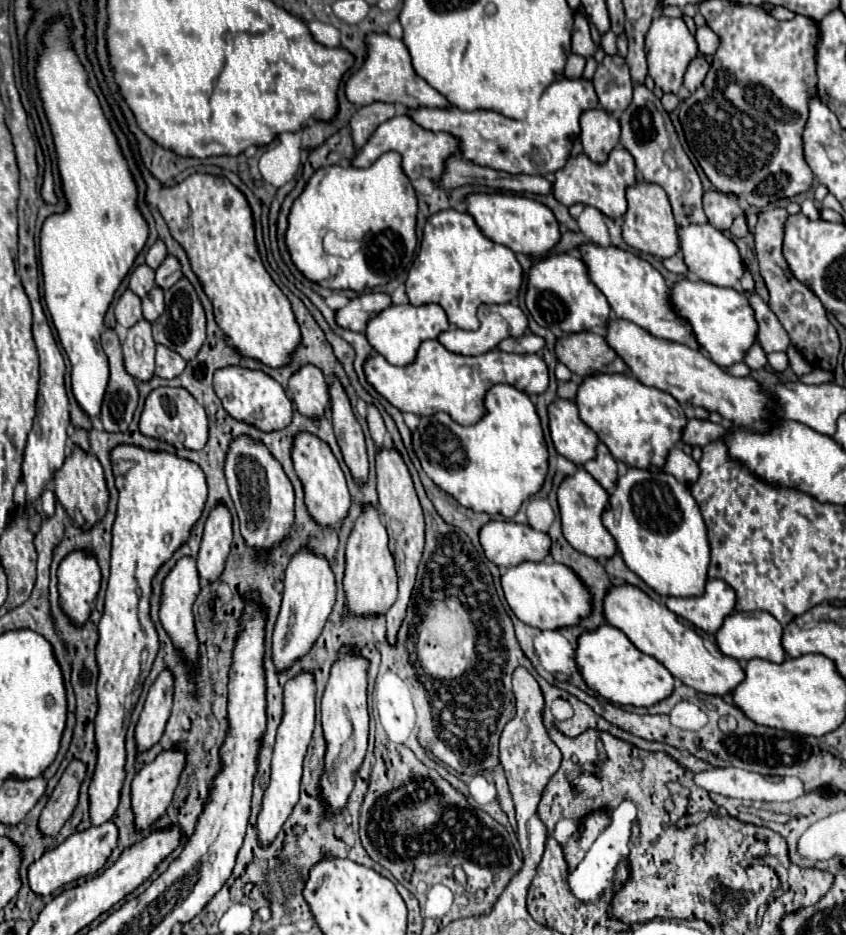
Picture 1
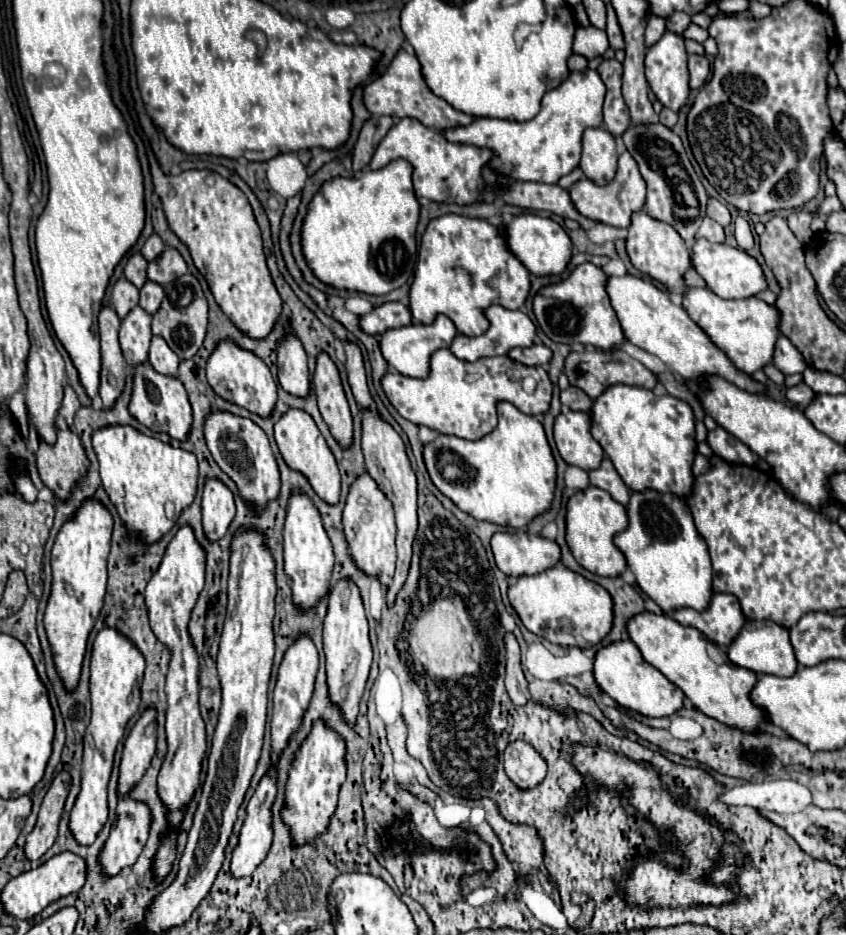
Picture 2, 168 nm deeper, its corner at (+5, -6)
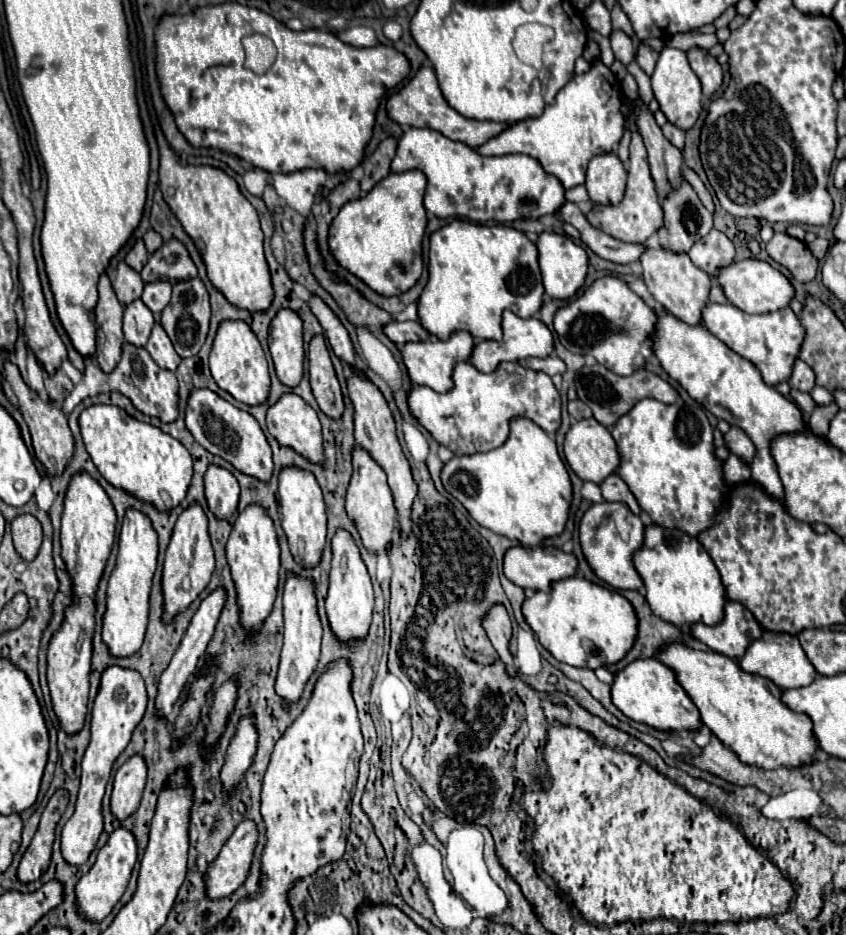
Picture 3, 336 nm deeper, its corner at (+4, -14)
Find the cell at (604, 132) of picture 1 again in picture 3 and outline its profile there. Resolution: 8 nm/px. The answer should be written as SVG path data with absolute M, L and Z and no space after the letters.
M601 154L589 162L585 188L593 204L619 204L625 196L627 170L615 154Z

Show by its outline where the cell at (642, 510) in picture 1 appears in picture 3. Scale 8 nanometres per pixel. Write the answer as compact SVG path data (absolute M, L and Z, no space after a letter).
M659 524L645 528L645 544L633 556L635 568L645 584L645 598L661 620L675 626L707 624L715 626L725 614L725 588L721 574L715 568L705 548L681 530L669 530Z

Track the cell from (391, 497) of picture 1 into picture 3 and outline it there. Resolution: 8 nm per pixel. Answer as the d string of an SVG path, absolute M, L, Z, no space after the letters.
M351 368L351 374L347 376L347 388L349 388L349 398L355 406L355 442L363 448L367 448L367 452L371 452L373 460L385 470L387 480L389 480L389 488L393 492L395 498L395 508L399 512L399 520L401 520L401 532L409 534L411 532L411 504L417 496L417 484L413 480L409 462L401 450L401 444L397 440L395 434L395 420L393 414L387 406L387 400L383 398L383 394L379 392L379 388L361 374L361 370Z

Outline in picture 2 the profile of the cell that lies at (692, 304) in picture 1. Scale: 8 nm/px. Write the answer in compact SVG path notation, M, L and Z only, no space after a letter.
M688 288L682 296L682 306L688 316L708 334L708 338L728 356L736 370L752 374L772 362L774 342L778 336L778 312L774 306L758 298L722 300L708 288Z

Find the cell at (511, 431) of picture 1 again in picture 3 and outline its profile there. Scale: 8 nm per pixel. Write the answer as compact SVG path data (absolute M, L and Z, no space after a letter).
M529 418L511 420L511 434L501 448L495 448L483 454L453 458L451 462L447 462L443 466L441 480L447 492L451 492L467 508L467 512L471 514L475 522L493 530L495 534L507 536L509 540L517 540L523 546L537 546L545 538L559 536L565 530L569 508L571 508L571 498L573 498L571 478L557 452L555 438L543 432Z

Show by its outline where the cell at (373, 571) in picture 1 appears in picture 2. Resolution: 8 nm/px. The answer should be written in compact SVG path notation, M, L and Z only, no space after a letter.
M362 474L350 488L350 494L344 506L344 534L348 542L348 552L356 568L364 576L378 578L378 580L390 580L394 576L394 564L396 564L394 512L386 496L378 492L378 486L368 474Z

